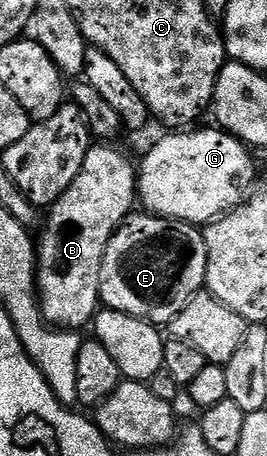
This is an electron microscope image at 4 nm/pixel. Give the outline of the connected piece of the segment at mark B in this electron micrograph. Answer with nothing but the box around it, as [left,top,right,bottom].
[36,143,137,331]

